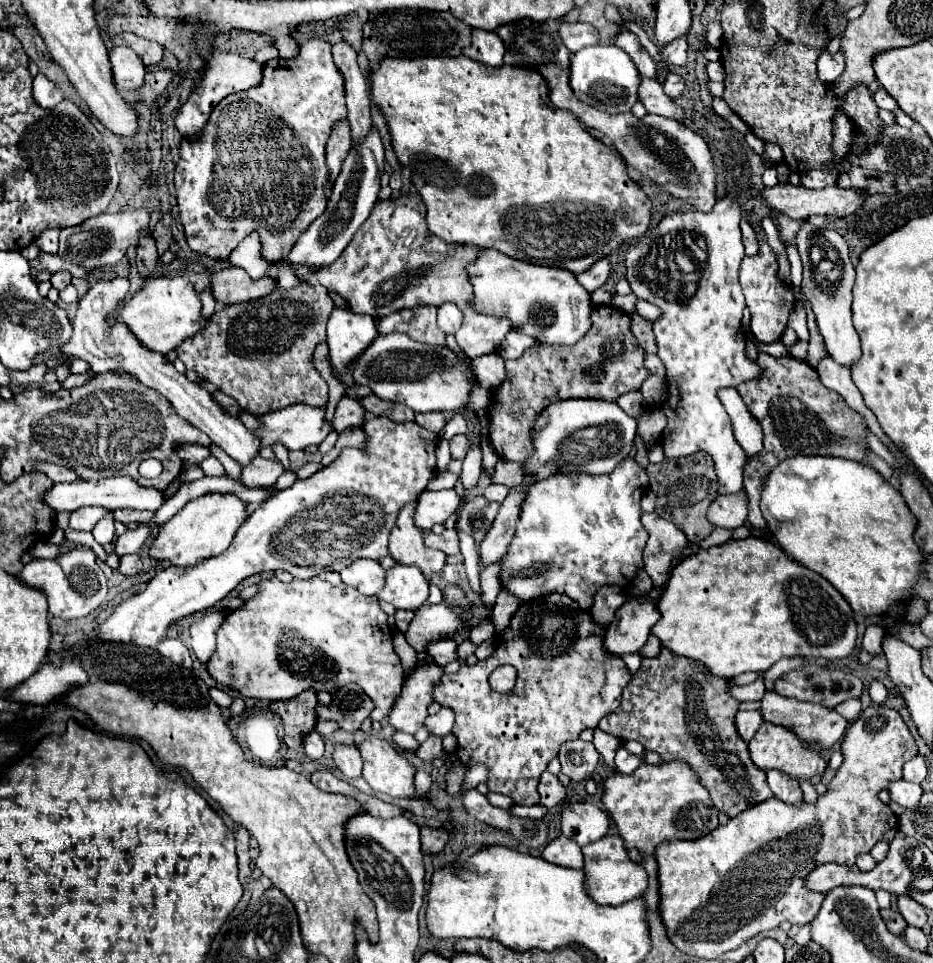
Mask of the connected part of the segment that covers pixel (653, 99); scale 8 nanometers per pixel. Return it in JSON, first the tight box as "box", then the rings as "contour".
{"box":[637,76,685,122],"contour":[[[643,76],[637,96],[649,114],[659,114],[659,116],[667,116],[667,118],[675,118],[675,120],[683,122],[685,112],[669,96],[665,96],[661,84],[655,78]]]}

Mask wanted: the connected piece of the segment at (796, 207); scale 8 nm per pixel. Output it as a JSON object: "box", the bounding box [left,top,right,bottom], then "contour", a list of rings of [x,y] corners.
{"box":[761,184,863,220],"contour":[[[777,184],[773,188],[763,188],[761,198],[765,200],[765,204],[769,208],[773,208],[781,214],[787,214],[793,220],[807,220],[809,216],[815,216],[815,214],[843,218],[847,214],[853,214],[859,208],[859,204],[863,202],[861,192],[857,192],[855,188],[843,190],[839,186],[831,186],[831,188],[823,188],[823,190],[807,190],[807,188],[791,186],[791,184]]]}

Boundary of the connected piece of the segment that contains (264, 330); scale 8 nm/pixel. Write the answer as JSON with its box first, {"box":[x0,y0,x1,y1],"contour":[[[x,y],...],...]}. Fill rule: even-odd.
{"box":[175,284,333,416],"contour":[[[301,284],[291,292],[273,290],[263,298],[215,312],[205,328],[181,342],[175,352],[187,370],[215,384],[251,414],[261,416],[297,402],[325,406],[327,384],[313,368],[311,356],[315,346],[325,340],[325,324],[333,306],[323,286]]]}

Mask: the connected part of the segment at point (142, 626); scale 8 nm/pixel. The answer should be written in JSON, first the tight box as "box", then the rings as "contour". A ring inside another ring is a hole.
{"box":[95,416,439,648],"contour":[[[383,416],[367,420],[363,424],[363,430],[367,434],[363,450],[345,448],[333,460],[333,464],[317,470],[307,480],[295,480],[293,486],[289,486],[287,490],[275,492],[271,498],[261,502],[261,506],[247,518],[243,528],[239,528],[235,540],[223,554],[201,560],[191,568],[171,566],[157,572],[157,576],[149,582],[145,592],[139,592],[117,606],[113,616],[99,626],[99,630],[95,632],[95,638],[135,644],[143,648],[155,648],[161,640],[165,640],[165,630],[169,628],[171,622],[183,616],[189,616],[193,612],[211,608],[215,602],[225,598],[241,580],[245,580],[251,574],[281,568],[291,572],[293,578],[305,580],[305,578],[321,576],[325,572],[341,572],[347,564],[359,558],[379,560],[381,556],[389,554],[387,550],[389,532],[395,526],[399,510],[407,502],[413,502],[415,496],[419,496],[419,492],[427,488],[427,482],[435,472],[435,466],[437,466],[435,448],[437,448],[439,436],[425,428],[419,428],[419,424],[415,422],[393,422]],[[343,492],[349,492],[349,494],[355,492],[367,498],[343,498]]]}

